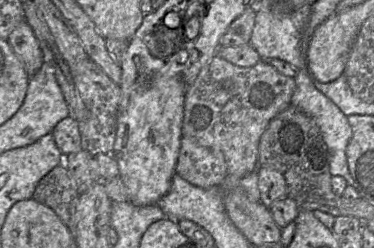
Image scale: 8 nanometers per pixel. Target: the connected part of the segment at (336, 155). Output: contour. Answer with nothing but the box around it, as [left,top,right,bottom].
[291,68,354,187]

